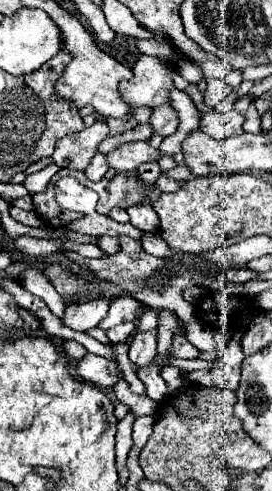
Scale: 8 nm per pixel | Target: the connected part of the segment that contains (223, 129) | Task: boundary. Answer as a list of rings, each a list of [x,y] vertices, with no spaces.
[[[235,109],[229,113],[211,111],[211,113],[203,113],[201,131],[214,139],[225,140],[233,135],[241,135],[243,123],[245,123],[245,117]]]

